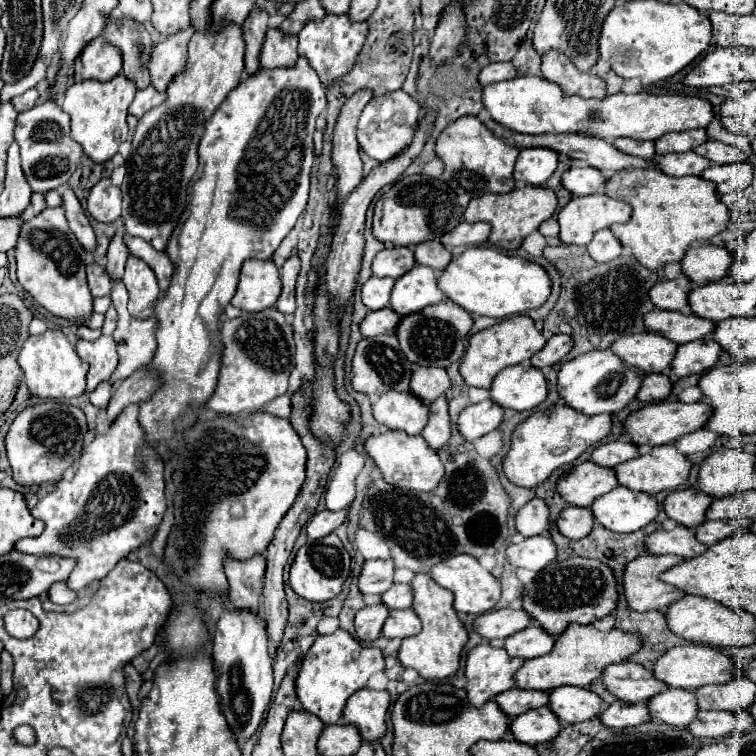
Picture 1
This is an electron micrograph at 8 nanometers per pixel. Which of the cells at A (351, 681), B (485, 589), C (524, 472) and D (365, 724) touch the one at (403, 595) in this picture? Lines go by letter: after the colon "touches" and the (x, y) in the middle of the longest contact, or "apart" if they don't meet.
A: apart
B: apart
C: apart
D: apart

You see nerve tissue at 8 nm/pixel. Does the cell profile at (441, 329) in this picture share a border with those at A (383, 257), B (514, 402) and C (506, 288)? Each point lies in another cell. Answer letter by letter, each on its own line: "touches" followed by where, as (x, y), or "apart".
A: apart
B: apart
C: touches (460, 306)

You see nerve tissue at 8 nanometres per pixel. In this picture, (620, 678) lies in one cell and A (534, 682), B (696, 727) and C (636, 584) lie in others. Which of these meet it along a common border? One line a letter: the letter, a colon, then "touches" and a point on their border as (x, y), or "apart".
A: touches (612, 663)
B: apart
C: apart

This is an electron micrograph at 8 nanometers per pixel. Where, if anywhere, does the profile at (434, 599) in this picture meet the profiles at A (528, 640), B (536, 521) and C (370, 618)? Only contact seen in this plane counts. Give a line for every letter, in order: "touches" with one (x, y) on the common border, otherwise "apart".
A: apart
B: apart
C: apart

